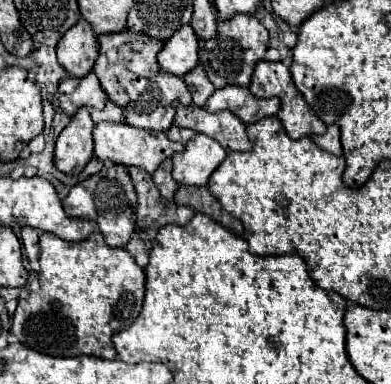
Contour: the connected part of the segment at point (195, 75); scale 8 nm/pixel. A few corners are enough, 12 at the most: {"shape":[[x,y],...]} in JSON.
{"shape":[[200,64],[184,76],[192,102],[204,106],[216,90]]}

